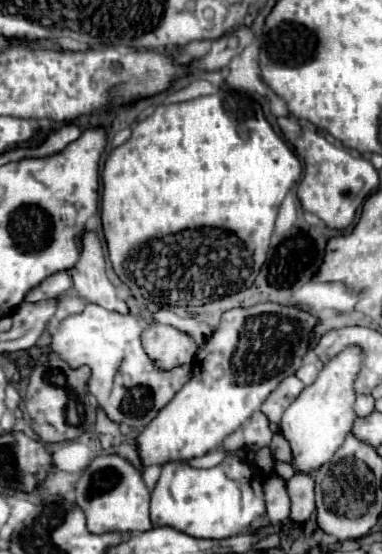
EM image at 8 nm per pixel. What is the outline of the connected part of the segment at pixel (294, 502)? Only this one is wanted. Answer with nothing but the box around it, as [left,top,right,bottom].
[285,473,315,527]

